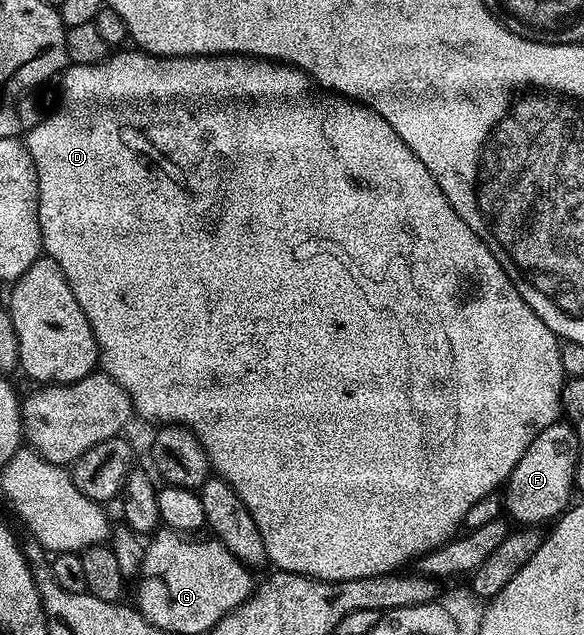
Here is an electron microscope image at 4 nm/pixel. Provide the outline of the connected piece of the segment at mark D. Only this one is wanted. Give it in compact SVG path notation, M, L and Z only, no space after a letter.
M131 50L131 51L132 51L132 52L116 52L116 51L113 51L113 52L112 52L112 53L111 53L111 54L110 54L110 55L109 55L109 56L108 56L108 57L107 57L107 58L106 58L106 59L104 59L104 60L103 60L103 61L102 61L102 62L98 62L98 63L97 63L97 64L72 64L72 65L71 65L71 66L69 66L69 67L67 67L67 68L65 68L65 69L64 69L64 71L63 71L63 73L62 73L62 79L64 79L64 81L62 81L62 82L61 82L61 84L60 84L60 101L58 101L58 102L57 102L57 104L56 104L56 109L54 109L54 110L53 110L53 112L52 112L52 113L47 113L47 115L45 115L45 116L44 116L44 117L43 117L43 119L44 119L44 120L45 120L45 121L46 121L46 123L47 123L47 124L48 124L48 132L35 132L35 130L33 130L33 128L32 128L32 127L29 127L29 128L28 128L28 129L27 129L27 132L26 132L26 145L27 145L27 147L28 147L28 150L29 150L29 154L30 154L30 157L32 157L32 158L33 158L33 164L34 164L34 166L35 166L35 167L36 167L36 173L37 173L37 174L38 174L38 198L39 198L39 199L40 199L40 200L41 200L41 202L42 202L42 248L43 248L43 251L44 251L44 252L45 252L45 253L47 253L47 255L50 255L50 256L52 256L52 257L53 257L53 258L54 258L54 262L58 262L58 263L59 263L59 264L60 264L60 265L61 265L61 266L62 266L62 274L66 274L66 282L70 282L70 286L71 286L71 287L72 287L72 288L75 288L75 290L76 290L76 297L77 297L77 298L78 298L78 306L82 306L82 314L86 314L86 318L87 318L87 319L88 319L88 321L89 321L89 322L90 322L90 330L91 330L91 331L92 331L92 333L93 333L93 334L94 334L94 338L95 338L95 339L96 339L96 345L97 345L97 347L98 347L98 348L99 348L99 355L98 355L98 364L99 364L99 367L100 367L100 368L101 368L101 369L102 369L102 372L103 372L103 375L106 375L106 376L108 376L108 377L109 377L109 378L111 378L111 380L113 380L113 381L114 381L114 383L116 383L116 385L118 385L118 386L119 386L119 387L120 387L120 389L121 389L121 390L123 390L123 392L124 392L124 395L125 395L125 396L127 396L127 398L128 398L128 403L129 403L129 404L131 404L131 405L132 405L132 411L133 411L133 413L135 413L135 415L136 415L136 416L137 416L137 417L139 417L139 416L141 416L141 418L142 418L142 419L144 419L144 420L153 420L153 422L154 422L154 423L156 423L156 426L183 426L183 427L185 427L185 428L188 428L188 429L190 429L190 431L192 431L192 433L193 433L193 434L194 434L194 435L196 435L196 437L197 437L197 438L198 438L198 442L199 442L199 443L200 443L200 444L201 444L201 446L202 446L202 447L204 447L204 449L205 449L205 450L206 450L206 454L207 454L207 455L208 455L208 463L209 463L209 465L210 465L210 468L211 468L211 471L212 471L212 472L213 472L213 473L215 473L215 475L216 475L216 476L217 476L217 477L219 477L219 479L221 479L221 480L224 480L224 481L225 481L225 482L226 482L226 483L228 483L228 485L230 485L230 487L232 487L232 489L233 489L233 490L235 490L235 491L236 491L236 493L237 493L237 494L238 494L238 498L242 498L242 502L243 502L243 503L244 503L244 505L245 505L245 506L246 506L246 510L250 510L250 518L254 518L254 526L258 526L258 534L262 534L262 538L263 538L263 539L264 539L264 541L265 541L265 542L266 542L266 554L267 554L267 555L268 555L268 559L269 559L269 561L271 561L271 563L272 563L272 564L273 564L273 565L274 565L274 564L275 564L275 563L276 563L276 565L275 565L275 567L276 567L276 568L277 568L277 569L279 569L279 571L282 571L282 572L293 572L293 573L294 573L294 574L302 574L302 575L303 575L303 576L312 576L312 577L314 577L314 579L315 579L315 580L349 580L349 579L350 579L350 578L370 578L370 577L371 577L371 576L381 576L381 575L382 575L382 574L386 574L386 573L387 573L387 572L394 572L394 571L397 571L397 570L400 570L400 569L403 569L403 568L404 568L404 567L405 567L405 566L408 566L408 565L404 565L404 566L403 566L403 564L408 564L408 563L410 563L410 562L411 562L411 560L416 560L416 559L417 559L417 560L416 560L416 561L419 561L419 560L420 560L420 559L421 559L421 558L423 558L423 557L425 557L425 556L427 556L427 555L428 555L428 553L429 553L429 552L433 552L433 550L435 550L435 548L441 548L441 547L442 547L442 545L443 545L443 544L447 544L447 543L448 543L448 541L449 541L449 540L451 540L451 539L453 539L453 537L455 537L455 536L456 536L456 535L457 535L457 533L459 533L459 532L460 532L460 531L461 531L461 528L462 528L462 525L463 525L463 524L464 524L464 519L465 519L465 518L466 518L466 514L467 514L467 513L468 513L468 511L469 511L469 510L470 510L470 506L474 506L474 502L478 502L478 498L486 498L486 494L490 494L490 493L491 493L491 492L494 492L494 491L497 491L497 489L499 489L499 488L500 488L500 487L501 487L501 485L503 485L503 484L504 484L504 483L505 483L505 481L507 481L507 478L508 478L508 476L509 476L509 474L510 474L510 473L511 473L511 472L512 472L512 471L513 471L513 470L514 470L514 466L518 466L518 458L522 458L522 454L526 454L526 446L530 446L530 442L531 442L531 441L532 441L532 439L534 439L534 437L536 437L536 433L537 433L537 432L541 432L541 431L542 431L542 430L546 430L546 426L550 426L550 425L551 425L551 424L554 424L554 423L557 423L557 421L559 421L559 420L560 420L560 419L561 419L561 416L562 416L562 393L563 393L563 391L564 391L564 386L565 386L565 383L566 383L566 375L565 375L565 373L564 373L564 370L563 370L563 366L562 366L562 362L561 362L561 361L560 361L560 350L561 350L561 345L562 345L562 344L561 344L561 341L560 341L560 340L559 340L559 339L558 339L558 337L557 337L557 336L556 336L556 335L554 335L554 334L553 334L553 333L552 333L552 332L551 332L551 331L550 331L550 329L549 329L549 328L548 328L548 327L547 327L547 326L546 326L546 322L542 322L542 318L541 318L541 317L540 317L540 316L539 316L539 315L538 315L538 314L534 314L534 310L533 310L533 309L532 309L532 308L531 308L531 306L530 306L530 305L528 305L528 304L527 304L527 303L526 303L526 302L525 302L525 300L524 300L524 299L523 299L523 298L522 298L522 294L521 294L521 293L520 293L520 292L519 292L519 290L518 290L518 289L517 289L517 288L516 288L516 286L515 286L515 283L514 283L514 281L512 281L512 279L510 279L510 278L509 278L509 277L508 277L508 273L507 273L507 272L505 272L505 270L504 270L504 267L503 267L503 266L502 266L502 265L501 265L501 264L500 264L500 263L499 263L499 262L498 262L498 258L497 258L497 257L496 257L496 256L495 256L495 254L494 254L494 253L492 253L492 249L491 249L491 247L489 247L489 245L488 245L488 244L487 244L487 243L485 243L485 241L482 241L482 240L480 240L480 239L479 239L479 238L478 238L478 234L474 234L474 230L470 230L470 226L466 226L466 222L465 222L465 221L464 221L464 220L463 220L463 219L462 219L462 217L460 217L460 216L459 216L459 214L458 214L458 213L457 213L457 212L456 212L456 211L455 211L455 210L454 210L454 206L450 206L450 202L449 202L449 201L448 201L448 199L447 199L447 198L446 198L446 194L442 194L442 190L441 190L441 189L440 189L440 187L439 187L439 186L438 186L438 182L437 182L437 181L436 181L436 179L435 179L435 178L434 178L434 174L430 174L430 170L426 170L426 166L422 166L422 162L421 162L421 161L420 161L420 159L419 159L419 158L417 158L417 156L416 156L416 155L415 155L415 154L414 154L414 150L410 150L410 146L406 146L406 142L402 142L402 138L398 138L398 134L397 134L397 133L396 133L396 131L395 131L395 130L394 130L394 126L390 126L390 122L386 122L386 118L382 118L382 117L381 117L381 116L380 116L380 115L378 115L378 114L377 114L377 112L375 112L375 111L374 111L374 109L372 109L372 108L367 108L367 107L366 107L366 105L364 105L364 104L357 104L357 103L356 103L356 101L354 101L354 100L349 100L349 99L348 99L348 97L347 97L347 96L341 96L341 95L339 95L339 94L333 94L333 93L331 93L331 92L329 92L329 91L327 91L327 90L325 90L325 89L323 89L323 88L321 88L321 87L320 87L320 85L319 85L319 84L317 84L317 83L316 83L316 81L315 81L315 80L313 80L313 79L312 79L312 77L311 77L311 76L309 76L309 75L308 75L308 73L306 73L306 72L304 72L304 71L302 71L302 69L301 69L301 68L297 68L297 67L296 67L296 65L295 65L295 64L282 64L282 63L280 63L280 61L278 61L278 60L266 60L266 59L264 59L264 57L263 57L263 56L238 56L238 55L234 55L234 56L152 56L152 55L151 55L151 54L150 54L150 53L149 53L149 52L141 52L141 51L139 51L139 50Z

